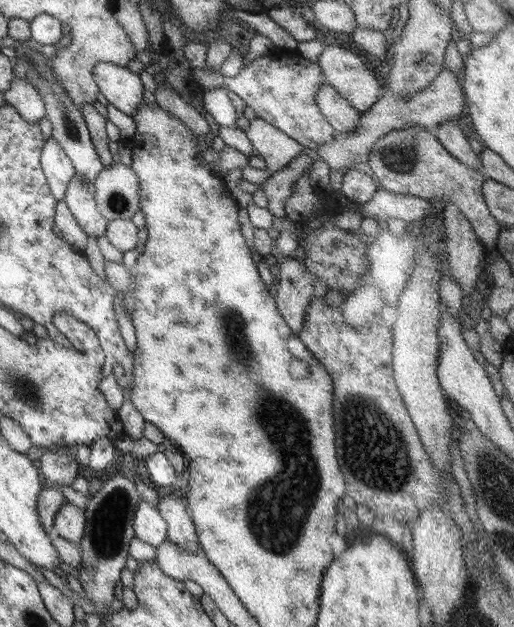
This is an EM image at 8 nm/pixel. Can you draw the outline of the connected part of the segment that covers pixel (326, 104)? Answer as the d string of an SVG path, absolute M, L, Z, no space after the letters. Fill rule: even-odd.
M324 82L316 91L314 100L318 111L335 132L347 134L358 128L361 113L354 110L328 83Z

